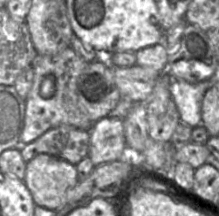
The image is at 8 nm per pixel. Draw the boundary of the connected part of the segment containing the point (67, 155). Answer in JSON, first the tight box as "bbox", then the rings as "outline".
{"bbox":[19,125,89,165],"outline":[[[61,125],[49,129],[36,140],[20,145],[19,148],[25,162],[29,162],[39,154],[49,154],[77,165],[88,156],[89,145],[89,131]]]}

